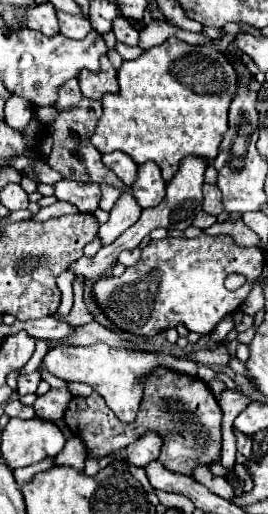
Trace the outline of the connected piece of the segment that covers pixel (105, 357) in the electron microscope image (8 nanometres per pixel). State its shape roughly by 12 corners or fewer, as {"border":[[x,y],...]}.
{"border":[[107,344],[55,346],[39,370],[89,384],[135,422],[137,380],[157,366],[195,376],[197,362]]}

